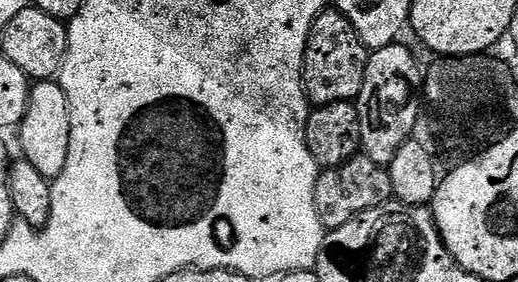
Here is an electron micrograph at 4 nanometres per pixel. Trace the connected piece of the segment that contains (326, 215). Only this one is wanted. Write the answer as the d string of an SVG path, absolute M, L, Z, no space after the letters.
M364 155L348 159L331 169L322 169L316 179L316 211L320 215L320 223L327 231L344 227L344 223L352 223L352 219L364 211L391 204L393 195L389 168L372 163L372 159Z

